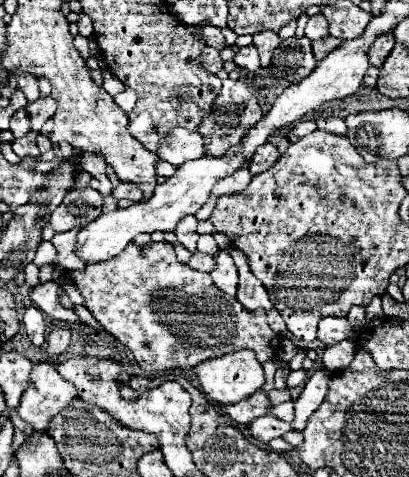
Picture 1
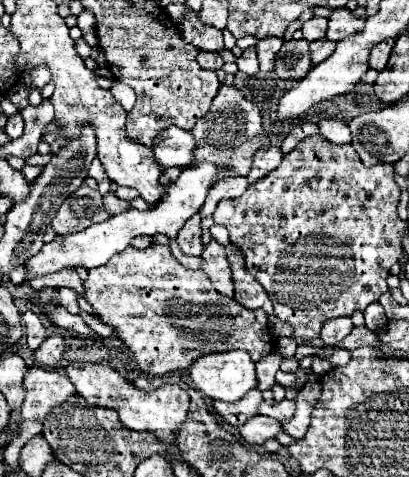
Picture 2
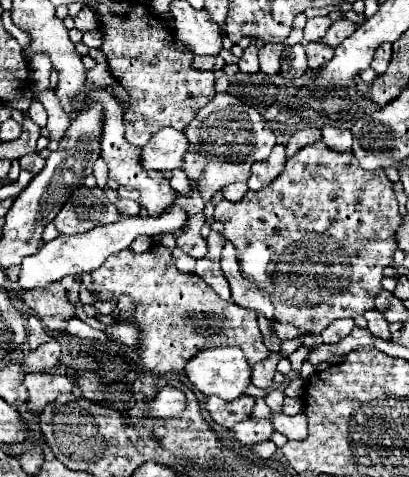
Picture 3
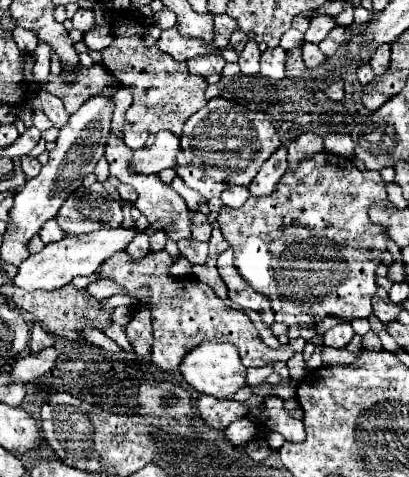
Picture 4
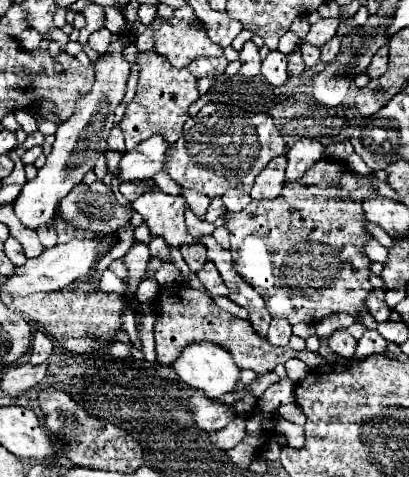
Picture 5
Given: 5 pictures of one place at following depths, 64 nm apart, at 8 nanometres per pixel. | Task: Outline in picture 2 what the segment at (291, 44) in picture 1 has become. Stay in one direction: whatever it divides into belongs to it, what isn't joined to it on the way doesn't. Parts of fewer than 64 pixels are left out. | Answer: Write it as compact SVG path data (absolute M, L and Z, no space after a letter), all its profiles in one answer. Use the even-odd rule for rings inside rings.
M286 40L276 60L276 68L274 68L276 76L284 80L302 80L310 68L312 68L312 62L308 54L308 42Z

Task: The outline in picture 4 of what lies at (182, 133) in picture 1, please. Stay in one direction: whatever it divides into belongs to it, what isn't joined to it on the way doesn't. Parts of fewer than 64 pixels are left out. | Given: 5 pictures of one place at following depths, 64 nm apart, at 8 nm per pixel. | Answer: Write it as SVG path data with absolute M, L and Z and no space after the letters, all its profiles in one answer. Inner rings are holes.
M172 132L152 134L146 144L132 154L132 172L158 174L164 168L174 168L174 158L180 152L180 138Z

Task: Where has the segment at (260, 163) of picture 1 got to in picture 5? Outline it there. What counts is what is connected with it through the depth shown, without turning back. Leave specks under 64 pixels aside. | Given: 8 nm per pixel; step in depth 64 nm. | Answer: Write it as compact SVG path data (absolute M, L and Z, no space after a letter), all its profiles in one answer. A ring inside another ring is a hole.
M278 156L274 158L254 180L254 186L252 186L252 192L250 196L256 198L256 200L262 200L262 198L278 198L280 192L282 192L282 186L284 186L284 168L286 168L286 158L284 156Z

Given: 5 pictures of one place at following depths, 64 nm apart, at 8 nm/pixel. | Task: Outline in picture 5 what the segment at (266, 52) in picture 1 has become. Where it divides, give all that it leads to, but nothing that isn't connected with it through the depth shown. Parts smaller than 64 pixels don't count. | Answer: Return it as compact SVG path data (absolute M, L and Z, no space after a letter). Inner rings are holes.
M270 52L266 60L262 62L262 76L272 84L272 86L284 86L288 80L286 74L286 56L282 52Z

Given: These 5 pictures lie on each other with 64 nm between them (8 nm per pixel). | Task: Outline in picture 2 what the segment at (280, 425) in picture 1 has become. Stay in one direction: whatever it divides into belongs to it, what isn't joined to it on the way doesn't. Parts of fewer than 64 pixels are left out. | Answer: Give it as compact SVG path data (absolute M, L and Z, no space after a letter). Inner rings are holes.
M254 416L250 418L246 424L242 424L238 428L240 436L248 442L248 444L264 444L266 440L274 438L280 432L280 424L274 418L268 416Z

